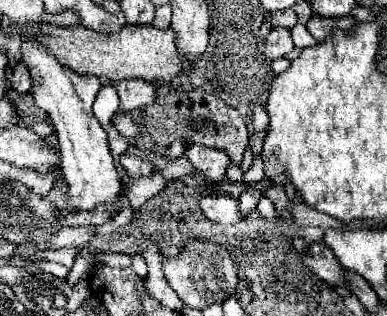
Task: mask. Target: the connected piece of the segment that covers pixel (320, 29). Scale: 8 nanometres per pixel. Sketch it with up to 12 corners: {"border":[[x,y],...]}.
{"border":[[311,17],[307,31],[323,43],[333,31],[351,31],[353,17],[323,19]]}

